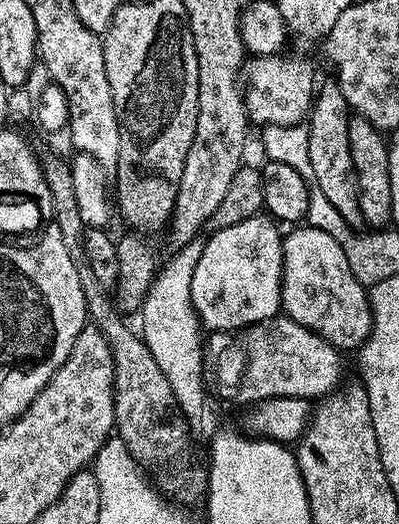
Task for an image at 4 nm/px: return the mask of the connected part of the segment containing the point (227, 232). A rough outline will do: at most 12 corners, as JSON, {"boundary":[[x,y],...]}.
{"boundary":[[260,212],[212,233],[193,271],[198,313],[280,313],[283,234]]}

